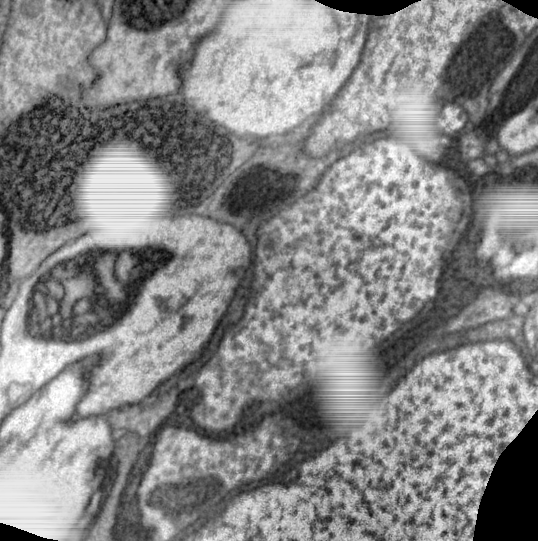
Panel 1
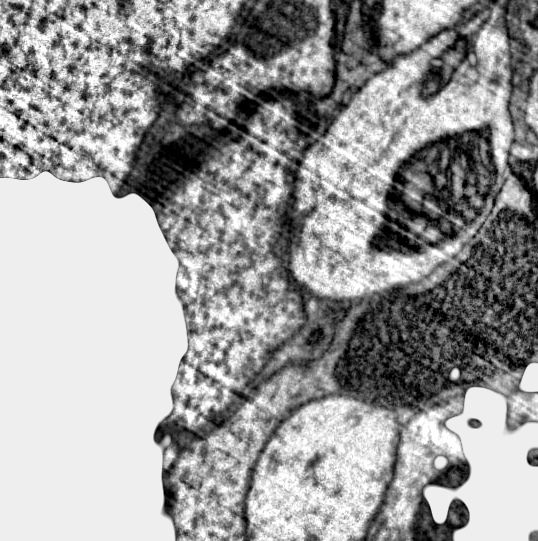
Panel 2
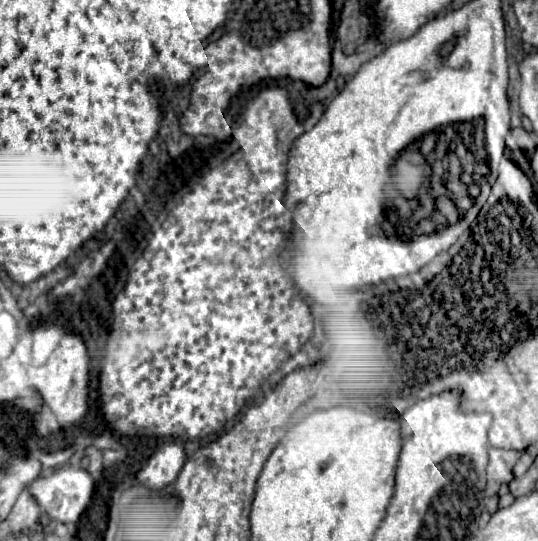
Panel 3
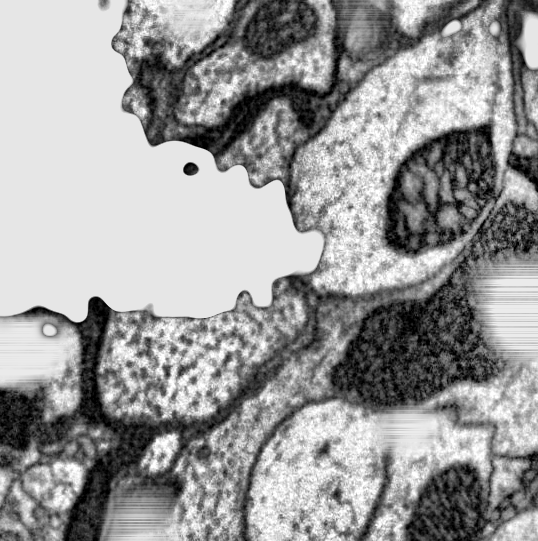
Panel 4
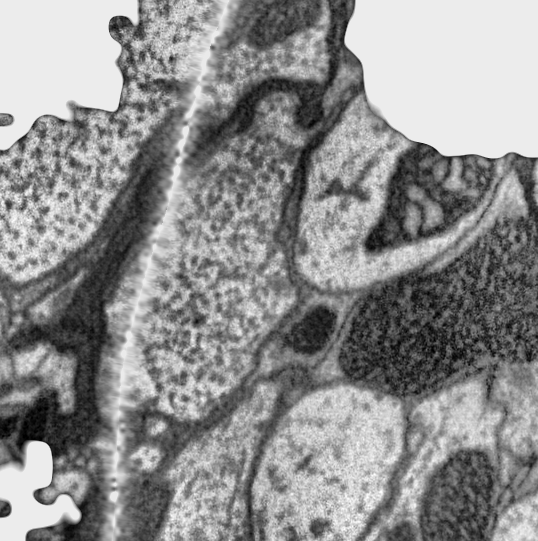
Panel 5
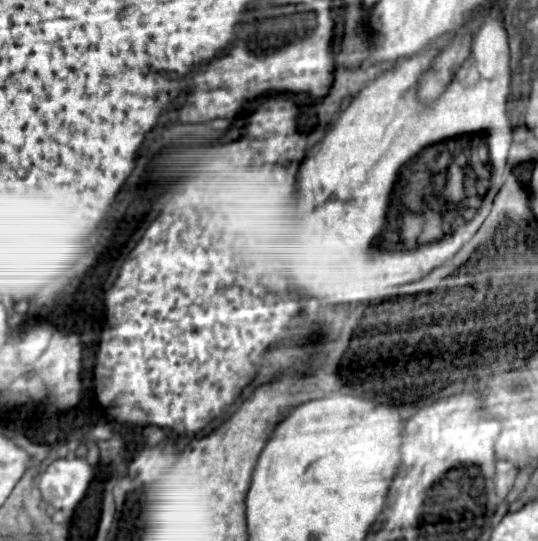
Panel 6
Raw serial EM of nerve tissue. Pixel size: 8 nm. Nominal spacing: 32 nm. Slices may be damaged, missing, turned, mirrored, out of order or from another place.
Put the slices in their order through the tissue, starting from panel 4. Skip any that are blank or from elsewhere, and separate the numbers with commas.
4, 3, 2, 6, 5, 1

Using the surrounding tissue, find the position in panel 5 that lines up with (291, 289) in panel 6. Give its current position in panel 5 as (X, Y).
(293, 279)

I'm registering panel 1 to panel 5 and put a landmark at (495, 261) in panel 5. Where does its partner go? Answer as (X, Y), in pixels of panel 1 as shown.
(56, 202)

